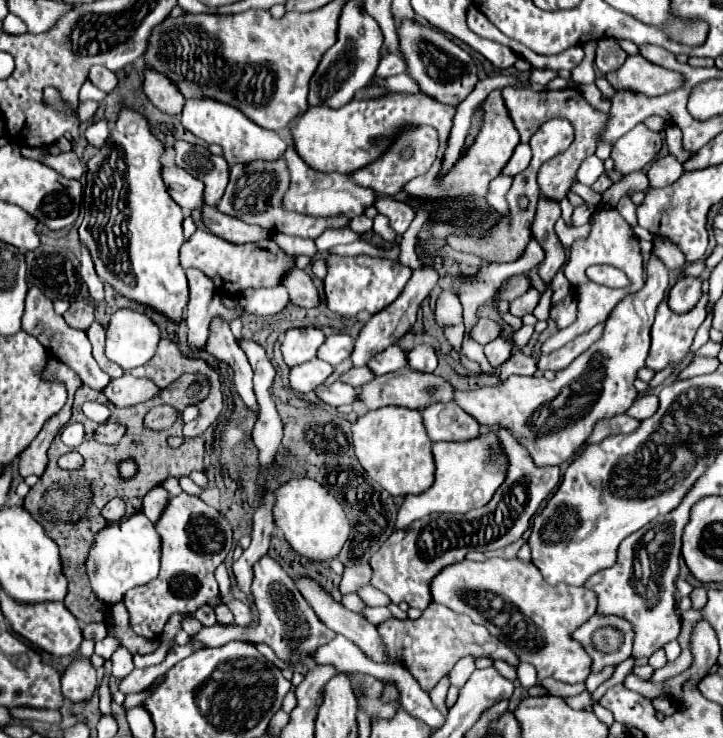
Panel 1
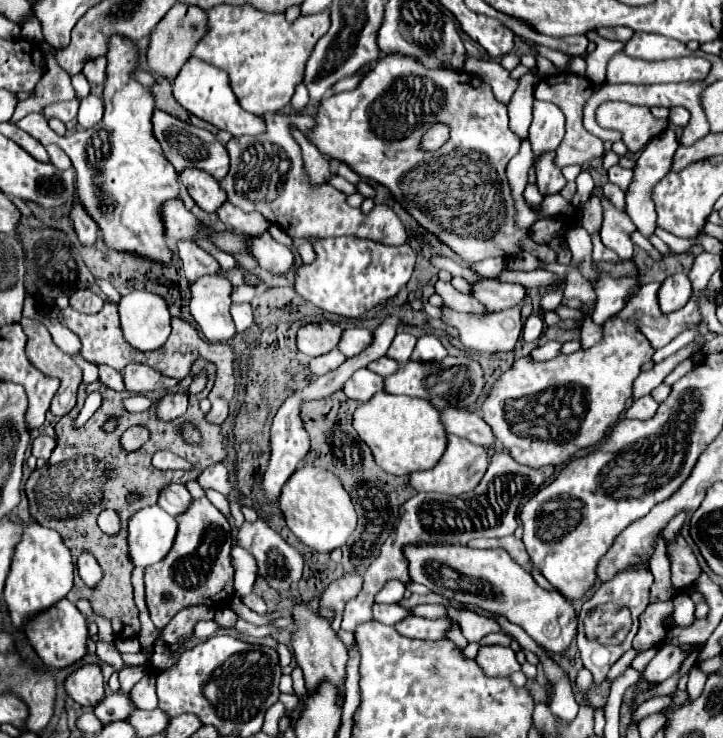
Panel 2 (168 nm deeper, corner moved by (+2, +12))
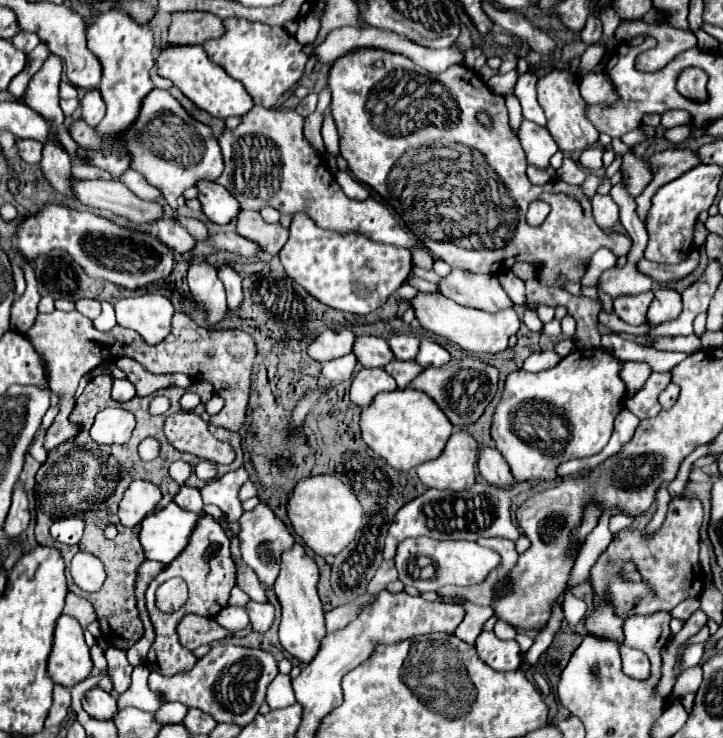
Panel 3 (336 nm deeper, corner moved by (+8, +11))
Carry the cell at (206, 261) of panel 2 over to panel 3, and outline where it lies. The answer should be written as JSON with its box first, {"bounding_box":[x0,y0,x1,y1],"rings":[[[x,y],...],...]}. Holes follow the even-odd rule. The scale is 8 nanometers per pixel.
{"bounding_box":[155,217,195,253],"rings":[[[173,217],[157,219],[155,227],[157,227],[157,237],[165,241],[165,245],[177,249],[179,253],[185,253],[185,249],[191,249],[195,245],[195,239],[189,235],[189,231]]]}

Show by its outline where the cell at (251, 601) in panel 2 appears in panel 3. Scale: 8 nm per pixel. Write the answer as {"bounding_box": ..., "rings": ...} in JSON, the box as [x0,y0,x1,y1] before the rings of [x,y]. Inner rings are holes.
{"bounding_box":[247,601,275,633],"rings":[[[251,601],[247,605],[247,613],[249,613],[249,621],[251,621],[253,631],[257,631],[257,633],[265,633],[271,627],[273,619],[275,619],[271,603],[255,603],[255,601]]]}

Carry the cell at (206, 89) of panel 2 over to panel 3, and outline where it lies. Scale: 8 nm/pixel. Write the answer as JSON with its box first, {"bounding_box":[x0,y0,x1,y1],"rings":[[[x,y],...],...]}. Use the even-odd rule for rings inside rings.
{"bounding_box":[157,43,255,119],"rings":[[[163,43],[157,57],[157,73],[167,77],[179,87],[197,107],[211,113],[213,117],[227,119],[233,115],[245,115],[255,103],[253,97],[245,91],[243,83],[229,77],[223,67],[213,63],[201,45],[171,45]]]}

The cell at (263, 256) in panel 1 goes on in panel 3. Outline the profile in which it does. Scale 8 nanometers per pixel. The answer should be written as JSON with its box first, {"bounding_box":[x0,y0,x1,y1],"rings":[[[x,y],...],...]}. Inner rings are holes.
{"bounding_box":[69,177,163,223],"rings":[[[69,177],[69,181],[73,195],[89,207],[109,209],[117,215],[125,215],[135,223],[145,223],[145,221],[153,223],[157,217],[163,217],[159,205],[155,205],[153,201],[139,199],[121,181],[73,179],[73,177]]]}

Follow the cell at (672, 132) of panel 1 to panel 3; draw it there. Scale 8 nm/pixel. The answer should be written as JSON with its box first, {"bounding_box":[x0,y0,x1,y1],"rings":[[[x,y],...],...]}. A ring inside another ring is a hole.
{"bounding_box":[661,111,691,127],"rings":[[[665,111],[661,115],[661,125],[663,127],[673,127],[673,125],[683,125],[683,123],[689,123],[691,121],[691,115],[689,111]]]}

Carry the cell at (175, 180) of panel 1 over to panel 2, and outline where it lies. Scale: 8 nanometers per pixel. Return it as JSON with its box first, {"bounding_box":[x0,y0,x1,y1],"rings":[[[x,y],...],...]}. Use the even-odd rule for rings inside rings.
{"bounding_box":[179,168,227,212],"rings":[[[185,168],[179,174],[179,180],[187,188],[187,194],[195,200],[195,204],[205,212],[215,212],[219,204],[227,200],[219,182],[199,168]]]}

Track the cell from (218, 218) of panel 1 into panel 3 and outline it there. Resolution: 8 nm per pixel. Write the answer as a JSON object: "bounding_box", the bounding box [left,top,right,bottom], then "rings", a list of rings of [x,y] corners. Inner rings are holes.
{"bounding_box":[235,211,289,255],"rings":[[[241,211],[235,229],[241,237],[259,243],[271,255],[277,255],[289,237],[289,231],[281,223],[265,223],[257,211]]]}

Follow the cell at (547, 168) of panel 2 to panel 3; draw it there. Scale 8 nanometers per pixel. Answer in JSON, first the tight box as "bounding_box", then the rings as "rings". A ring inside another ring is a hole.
{"bounding_box":[517,119,557,167],"rings":[[[523,119],[521,127],[517,131],[517,137],[519,137],[519,141],[523,145],[523,151],[527,155],[527,161],[531,165],[539,165],[539,167],[549,165],[551,155],[557,151],[557,143],[549,135],[547,127],[541,127],[533,121]]]}

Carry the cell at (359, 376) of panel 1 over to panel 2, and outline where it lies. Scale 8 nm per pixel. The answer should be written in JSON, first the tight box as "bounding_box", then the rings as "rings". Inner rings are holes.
{"bounding_box":[367,356,397,376],"rings":[[[383,356],[383,358],[379,358],[379,360],[371,362],[371,364],[367,364],[367,368],[369,368],[371,372],[379,374],[379,376],[389,376],[391,372],[395,372],[397,362],[391,360],[391,358],[387,358],[387,356]]]}

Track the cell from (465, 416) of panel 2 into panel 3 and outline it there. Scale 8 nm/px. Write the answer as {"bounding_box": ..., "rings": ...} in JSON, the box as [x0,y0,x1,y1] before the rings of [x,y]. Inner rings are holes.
{"bounding_box":[479,447,515,489],"rings":[[[479,447],[479,473],[489,485],[495,487],[507,489],[515,483],[515,477],[511,475],[509,467],[505,465],[505,459],[495,447]]]}

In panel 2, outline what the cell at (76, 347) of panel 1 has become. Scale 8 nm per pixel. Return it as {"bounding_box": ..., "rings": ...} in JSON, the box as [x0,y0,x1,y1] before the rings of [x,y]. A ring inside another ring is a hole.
{"bounding_box":[97,364,125,392],"rings":[[[97,364],[97,370],[99,370],[99,380],[101,380],[105,386],[109,386],[109,388],[113,388],[113,390],[117,390],[117,392],[125,390],[125,388],[123,388],[121,374],[119,374],[117,370],[113,370],[113,368],[105,366],[105,364]]]}

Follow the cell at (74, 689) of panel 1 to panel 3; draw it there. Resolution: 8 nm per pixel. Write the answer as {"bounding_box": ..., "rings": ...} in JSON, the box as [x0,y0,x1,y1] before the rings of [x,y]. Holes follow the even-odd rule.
{"bounding_box":[83,689,117,721],"rings":[[[91,689],[83,699],[83,709],[89,713],[89,717],[107,721],[117,713],[117,699],[101,689]]]}

